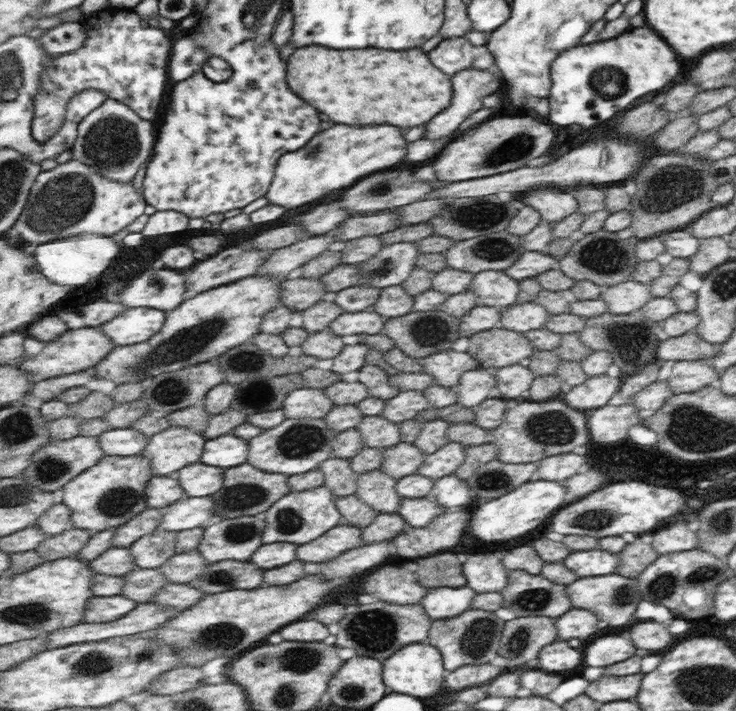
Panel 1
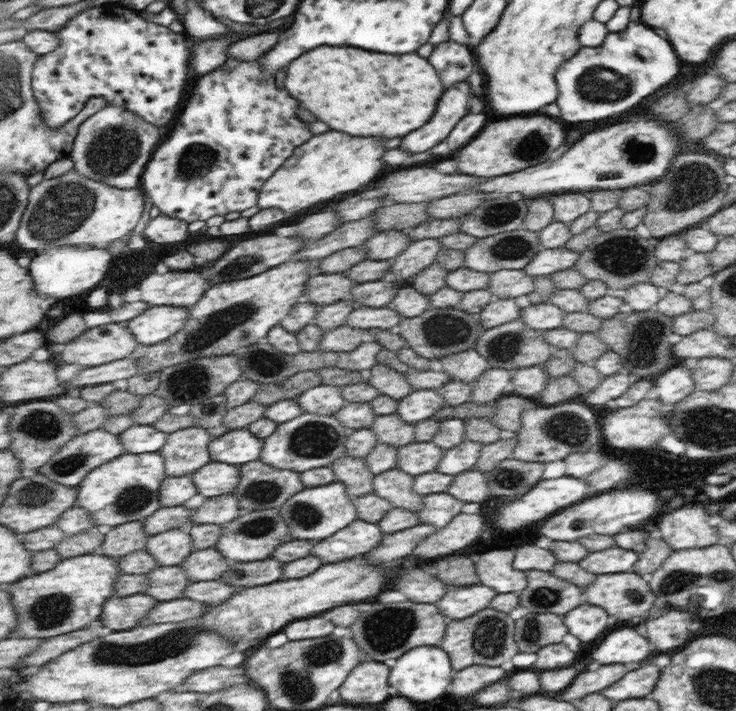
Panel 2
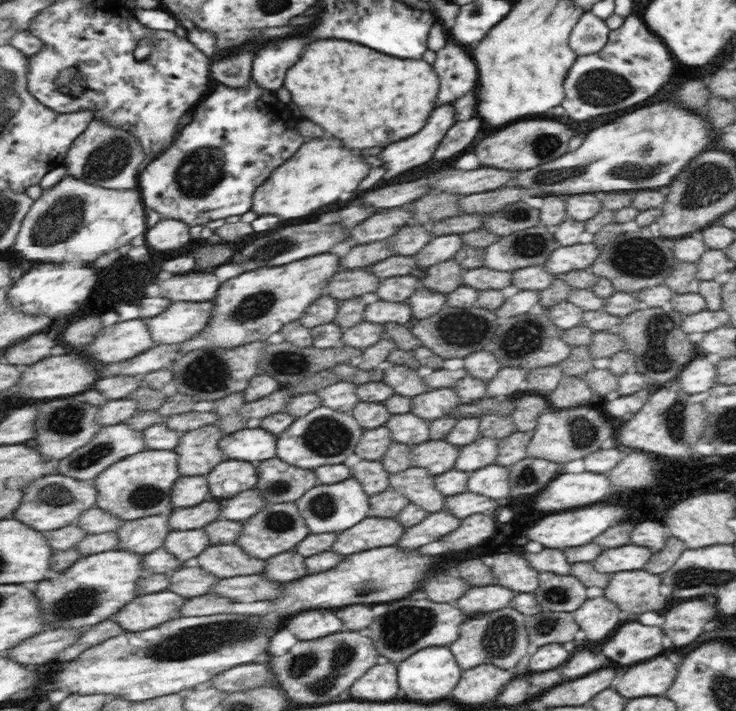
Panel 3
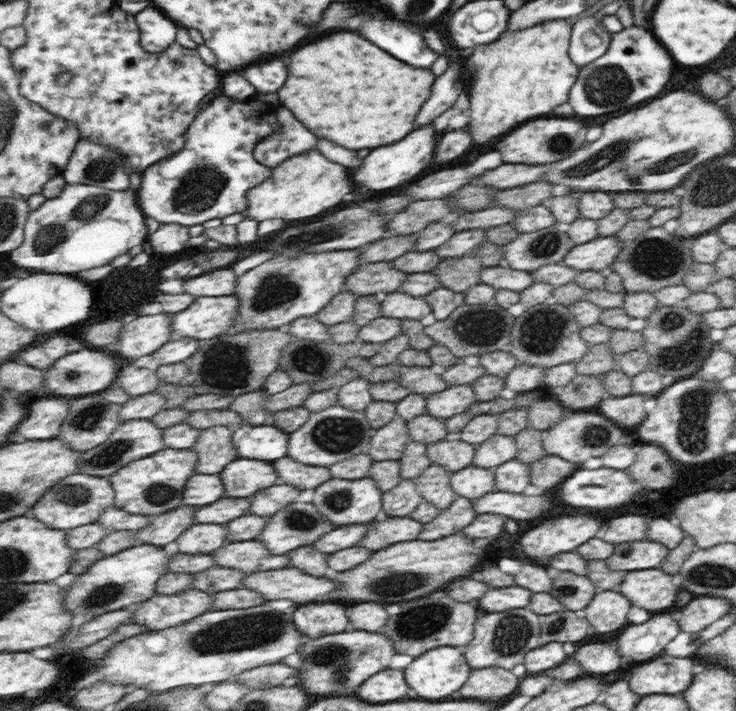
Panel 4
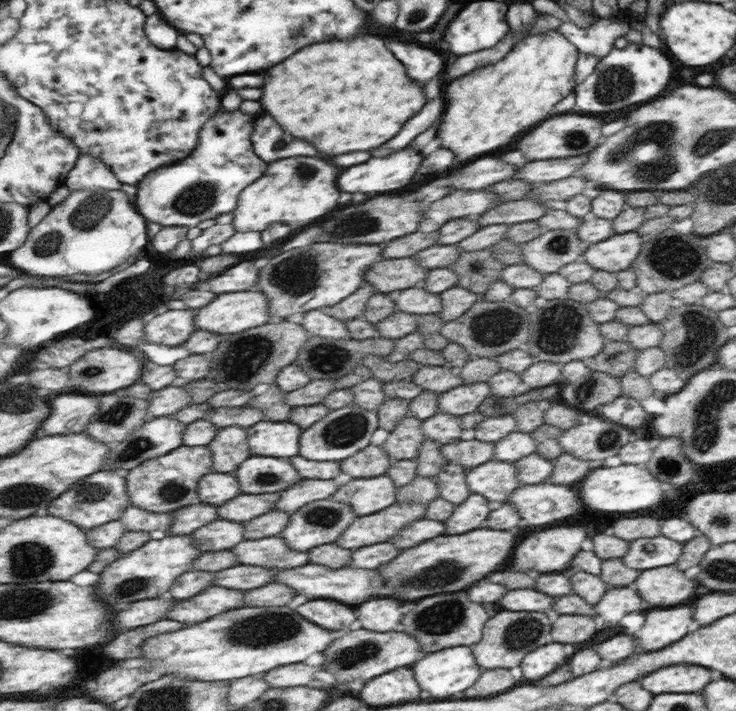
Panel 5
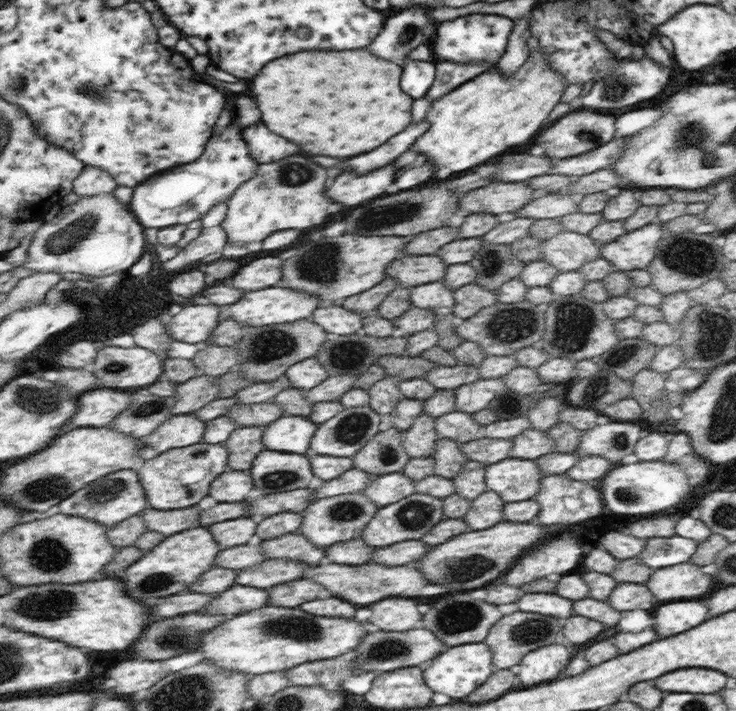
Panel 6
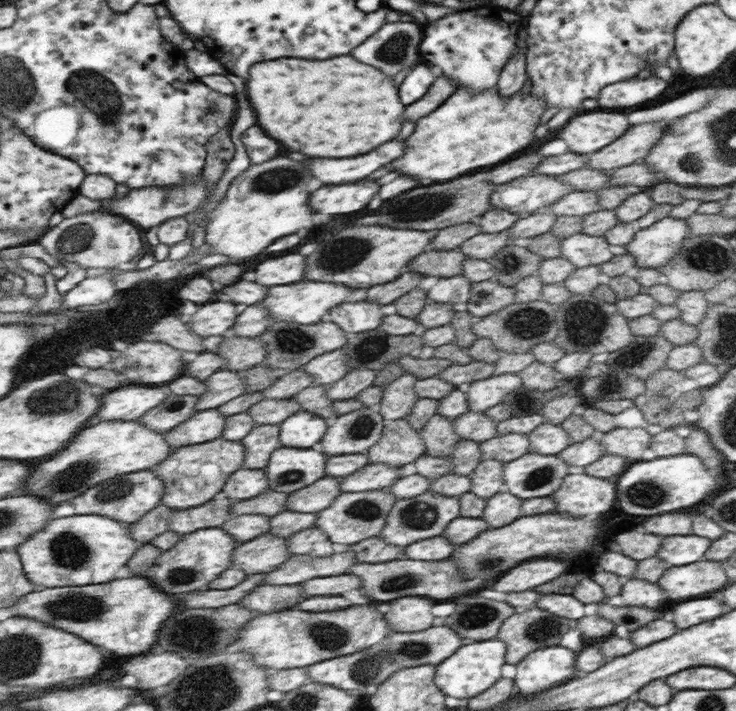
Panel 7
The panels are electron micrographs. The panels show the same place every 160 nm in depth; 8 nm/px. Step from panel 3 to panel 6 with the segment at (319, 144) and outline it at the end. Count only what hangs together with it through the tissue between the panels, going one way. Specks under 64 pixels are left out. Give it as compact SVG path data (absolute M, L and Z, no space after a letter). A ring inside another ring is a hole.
M291 156L275 164L261 164L258 174L242 184L228 202L228 215L221 226L227 231L230 242L251 244L251 242L263 242L269 234L277 230L289 230L289 228L311 228L319 226L327 220L331 198L325 196L327 188L327 168L315 164L311 158L305 156Z

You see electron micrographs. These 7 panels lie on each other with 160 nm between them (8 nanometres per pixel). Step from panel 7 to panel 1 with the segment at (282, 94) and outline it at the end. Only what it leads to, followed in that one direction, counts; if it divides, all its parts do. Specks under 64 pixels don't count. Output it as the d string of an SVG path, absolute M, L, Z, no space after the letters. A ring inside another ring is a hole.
M305 46L291 56L287 78L303 100L315 104L315 108L329 114L331 120L351 126L421 126L447 110L453 100L451 76L433 66L423 50L387 52L381 48L367 48L351 52Z

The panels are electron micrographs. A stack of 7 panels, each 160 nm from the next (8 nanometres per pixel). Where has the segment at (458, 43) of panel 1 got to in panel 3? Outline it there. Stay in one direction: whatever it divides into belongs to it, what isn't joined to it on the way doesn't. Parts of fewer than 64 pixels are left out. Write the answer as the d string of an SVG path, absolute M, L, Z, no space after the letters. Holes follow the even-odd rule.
M447 44L443 50L437 52L435 70L443 80L439 106L455 102L457 98L471 92L479 82L479 68L475 60L461 46L455 44Z

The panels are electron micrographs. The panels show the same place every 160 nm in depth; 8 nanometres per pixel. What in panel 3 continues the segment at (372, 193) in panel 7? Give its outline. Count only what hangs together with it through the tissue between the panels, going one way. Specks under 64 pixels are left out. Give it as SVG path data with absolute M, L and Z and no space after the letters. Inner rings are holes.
M451 104L439 106L435 110L435 116L431 116L431 120L427 122L427 128L423 128L419 136L411 136L407 140L395 142L389 148L385 148L385 152L381 154L387 168L385 180L397 178L413 168L427 164L435 156L441 140L445 138L447 130L453 128L455 122L457 122L455 106Z

